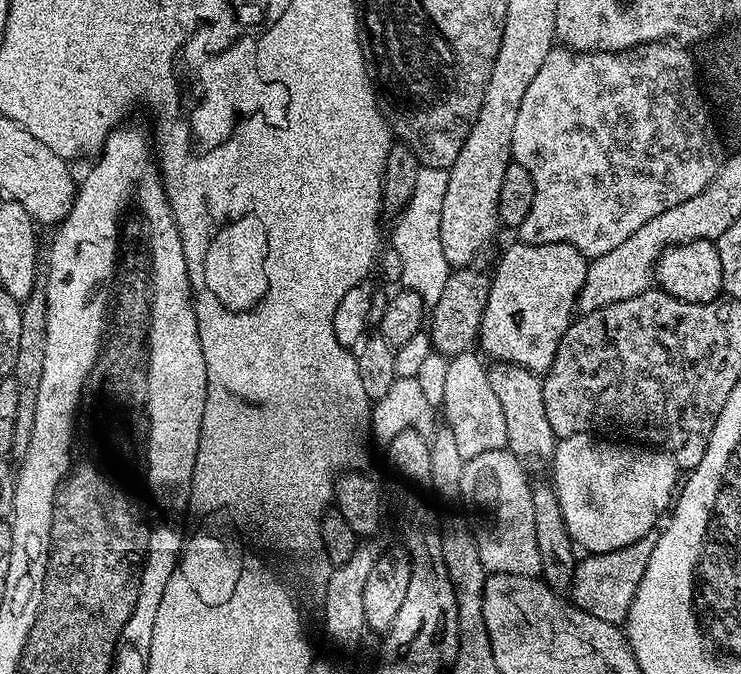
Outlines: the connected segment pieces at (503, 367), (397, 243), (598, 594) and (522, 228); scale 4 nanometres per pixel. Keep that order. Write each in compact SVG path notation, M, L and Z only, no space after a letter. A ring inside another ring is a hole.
M492 362L487 365L490 386L498 403L502 406L502 414L506 418L507 449L513 452L522 462L528 460L551 461L556 452L558 437L550 430L550 422L546 419L546 402L542 402L542 380L537 373L526 370L517 364Z
M422 166L418 170L410 202L406 202L406 206L400 209L395 217L396 225L392 228L392 240L390 240L390 247L398 250L399 257L402 258L400 284L407 291L418 294L428 306L438 302L448 281L444 276L446 253L442 250L442 202L446 199L447 181L447 168Z
M649 534L638 538L638 542L630 542L630 546L609 552L594 552L577 559L570 589L572 603L602 621L615 625L623 623L627 619L630 602L638 590L638 582L642 582L642 574L650 562L650 554L654 554L655 545L656 536Z
M661 42L658 44L646 44L639 50L629 50L626 52L574 52L570 48L563 46L553 47L550 54L546 54L546 62L542 62L542 70L538 70L538 74L534 74L534 82L530 82L530 87L526 90L526 95L522 98L522 106L518 110L518 118L514 118L514 138L512 139L512 159L515 163L526 166L526 170L530 170L530 178L534 178L534 204L530 206L530 214L526 214L526 218L520 223L518 235L521 236L525 245L530 244L569 244L582 253L586 258L595 258L602 254L610 254L610 250L614 250L614 246L626 242L626 238L630 238L630 234L634 234L642 226L646 226L646 222L650 222L650 218L658 218L658 214L662 214L662 210L670 210L670 206L678 206L678 202L686 202L686 198L694 198L698 194L702 194L702 190L706 190L706 186L710 186L710 182L718 174L722 163L722 155L720 156L720 148L722 149L722 140L718 135L717 125L714 123L713 113L710 111L709 105L706 103L705 93L702 91L701 81L698 79L698 64L687 47L681 46L676 42Z

